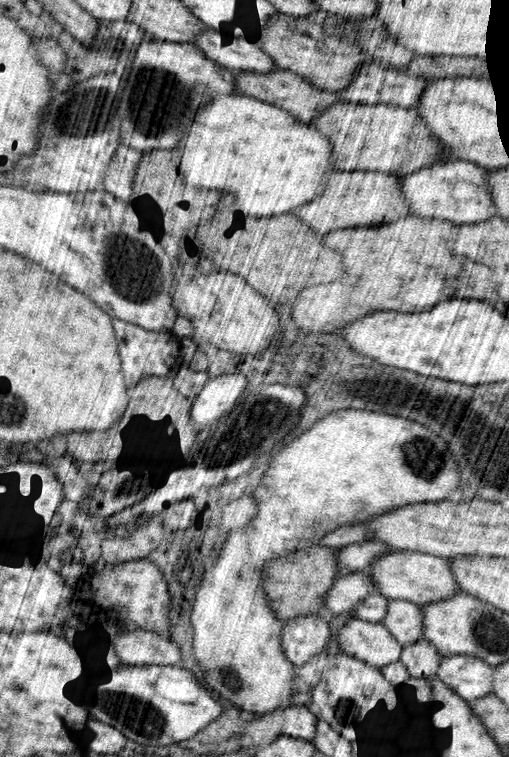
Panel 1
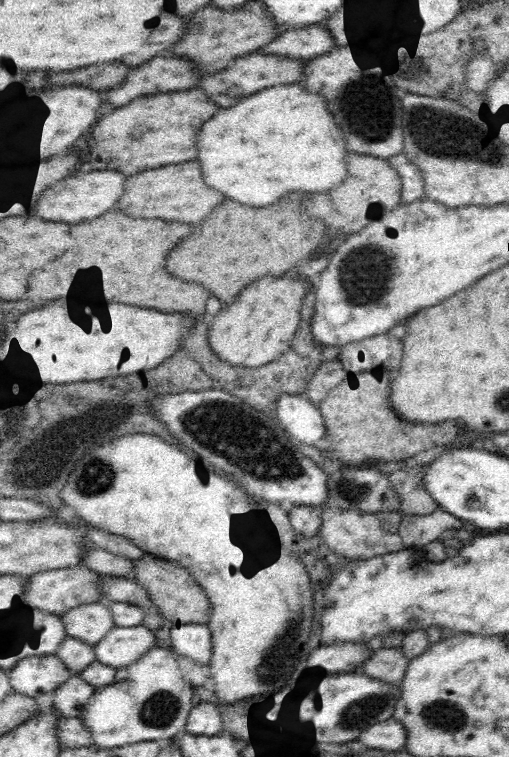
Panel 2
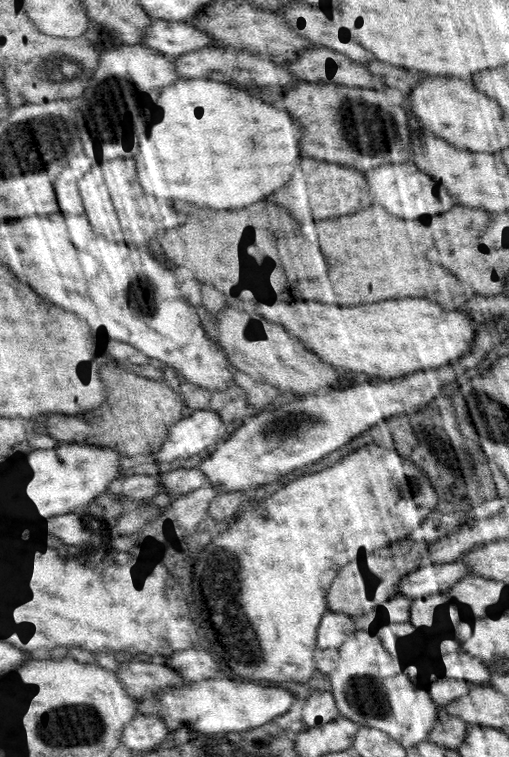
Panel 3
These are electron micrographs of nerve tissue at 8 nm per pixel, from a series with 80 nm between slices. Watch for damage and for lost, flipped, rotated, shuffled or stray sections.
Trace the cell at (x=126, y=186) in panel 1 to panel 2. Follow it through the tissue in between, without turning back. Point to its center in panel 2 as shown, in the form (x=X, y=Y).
(x=413, y=178)

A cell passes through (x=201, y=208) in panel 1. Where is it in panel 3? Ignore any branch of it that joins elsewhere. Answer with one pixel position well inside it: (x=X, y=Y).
(x=113, y=204)

